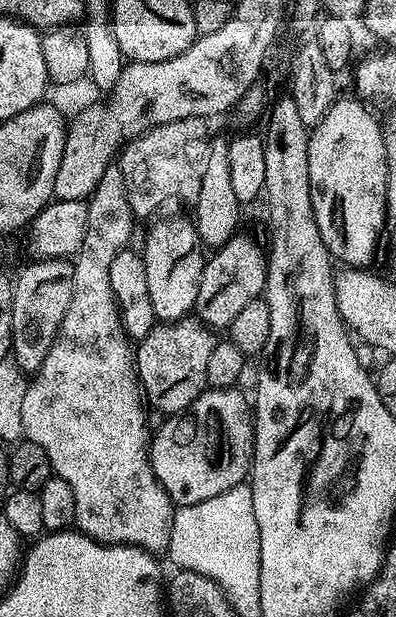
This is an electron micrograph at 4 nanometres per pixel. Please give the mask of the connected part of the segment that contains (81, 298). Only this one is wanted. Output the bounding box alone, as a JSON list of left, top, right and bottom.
[23,165,176,553]

